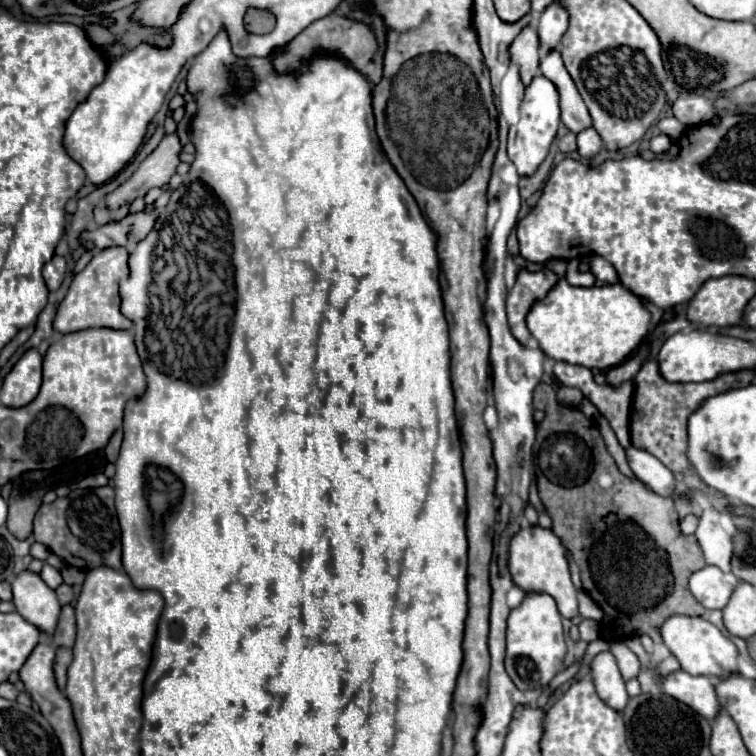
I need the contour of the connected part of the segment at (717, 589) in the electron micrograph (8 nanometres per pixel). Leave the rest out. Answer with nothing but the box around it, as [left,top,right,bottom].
[690,565,734,609]

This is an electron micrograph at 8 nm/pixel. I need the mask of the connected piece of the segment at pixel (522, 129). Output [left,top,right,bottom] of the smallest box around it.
[508,75,560,177]

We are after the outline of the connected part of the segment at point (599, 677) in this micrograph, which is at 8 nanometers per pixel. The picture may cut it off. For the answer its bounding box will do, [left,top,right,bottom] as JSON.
[592,651,628,711]

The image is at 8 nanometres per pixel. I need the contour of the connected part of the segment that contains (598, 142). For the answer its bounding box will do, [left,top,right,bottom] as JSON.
[578,127,602,159]

